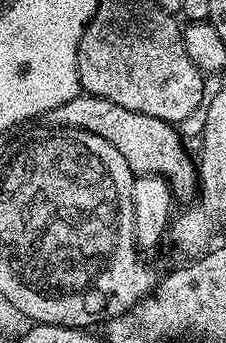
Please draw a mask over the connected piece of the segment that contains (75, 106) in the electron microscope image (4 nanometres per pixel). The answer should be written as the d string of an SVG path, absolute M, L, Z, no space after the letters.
M80 94L69 102L57 106L49 113L52 125L60 128L80 128L89 134L97 134L114 146L121 158L129 162L129 170L136 176L157 174L164 176L169 182L171 193L176 201L191 202L199 191L199 174L196 161L191 161L183 140L179 137L180 129L174 124L167 124L161 118L149 118L149 114L137 114L133 110L125 110L125 106L117 106L117 102L109 102L100 96Z

